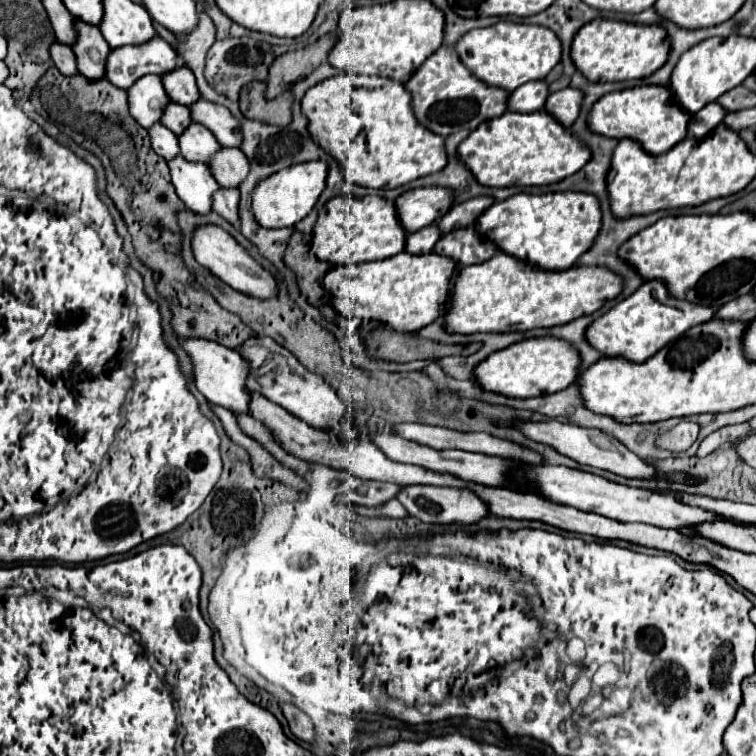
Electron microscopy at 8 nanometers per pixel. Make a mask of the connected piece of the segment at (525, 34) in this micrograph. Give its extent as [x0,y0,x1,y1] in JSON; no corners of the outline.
[451,22,561,92]

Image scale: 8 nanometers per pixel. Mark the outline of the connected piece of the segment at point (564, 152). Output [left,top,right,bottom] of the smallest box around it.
[457,110,591,188]

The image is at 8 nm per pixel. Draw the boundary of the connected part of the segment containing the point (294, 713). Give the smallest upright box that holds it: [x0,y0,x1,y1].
[279,704,313,742]

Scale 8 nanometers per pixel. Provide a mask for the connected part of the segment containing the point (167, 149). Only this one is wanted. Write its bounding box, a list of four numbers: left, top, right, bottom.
[149,124,179,160]

